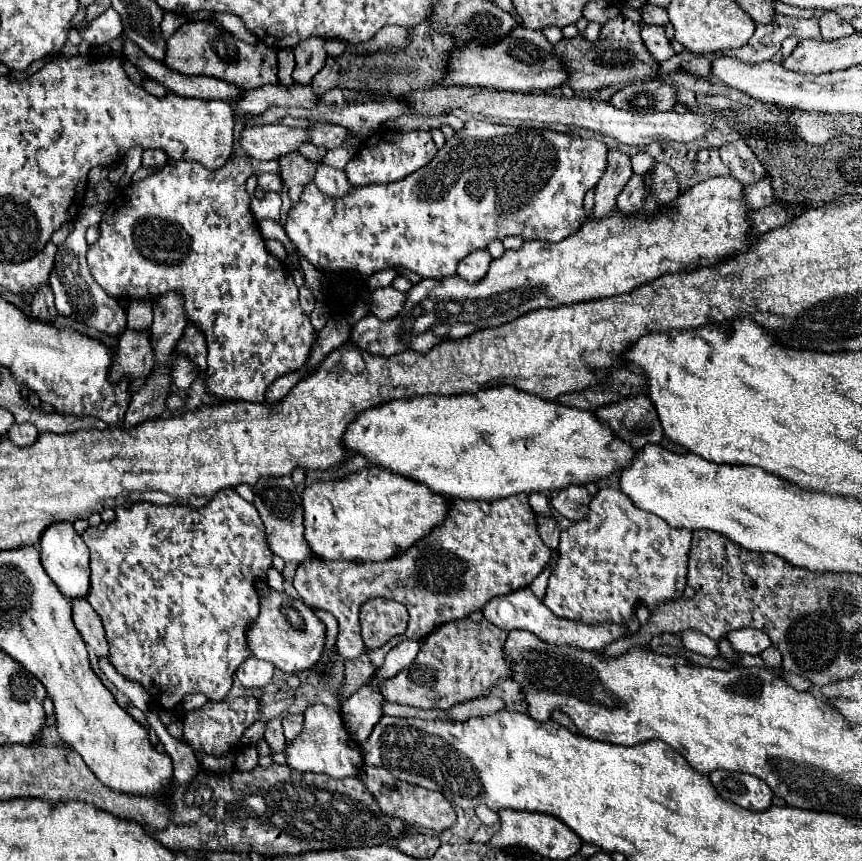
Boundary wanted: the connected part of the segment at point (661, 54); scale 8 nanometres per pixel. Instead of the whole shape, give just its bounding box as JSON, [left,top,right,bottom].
[641,25,675,63]

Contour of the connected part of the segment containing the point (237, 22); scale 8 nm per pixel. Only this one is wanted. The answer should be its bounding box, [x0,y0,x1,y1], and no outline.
[213,13,259,43]

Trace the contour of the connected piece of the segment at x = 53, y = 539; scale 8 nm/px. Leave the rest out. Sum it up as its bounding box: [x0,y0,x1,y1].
[39,523,89,599]

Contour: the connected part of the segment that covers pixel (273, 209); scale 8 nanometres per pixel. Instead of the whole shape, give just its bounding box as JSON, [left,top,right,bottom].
[251,193,281,221]

